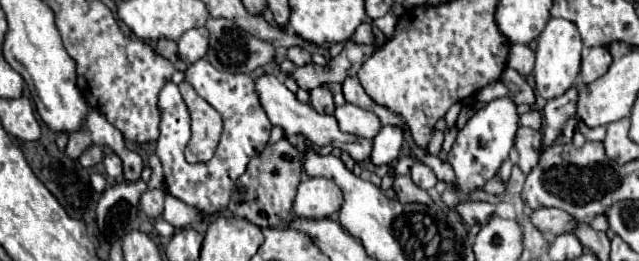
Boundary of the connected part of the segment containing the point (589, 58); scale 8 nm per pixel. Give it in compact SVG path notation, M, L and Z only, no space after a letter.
M591 47L587 51L587 55L581 59L583 83L589 83L589 81L595 81L597 77L601 77L601 73L605 73L605 69L609 69L611 61L613 59L605 47Z

